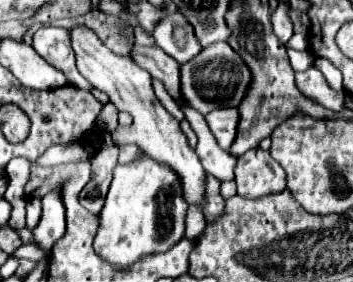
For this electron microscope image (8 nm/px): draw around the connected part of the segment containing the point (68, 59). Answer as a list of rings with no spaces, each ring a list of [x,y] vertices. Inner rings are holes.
[[[45,26],[41,30],[35,32],[33,36],[33,48],[39,52],[39,56],[43,56],[51,66],[59,68],[65,76],[67,82],[71,86],[84,90],[91,90],[93,96],[102,104],[109,101],[108,96],[94,88],[91,84],[87,84],[87,80],[83,80],[83,76],[79,74],[77,66],[75,66],[75,52],[71,52],[71,34],[67,28],[57,28],[57,26]]]

